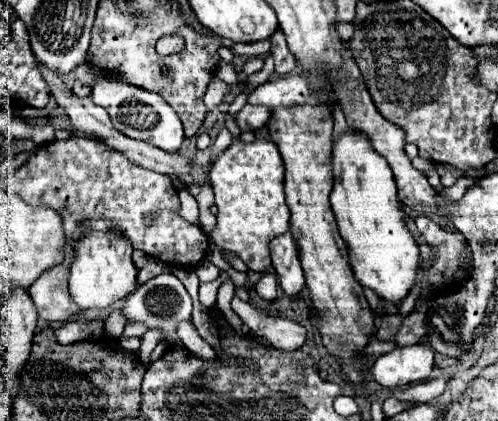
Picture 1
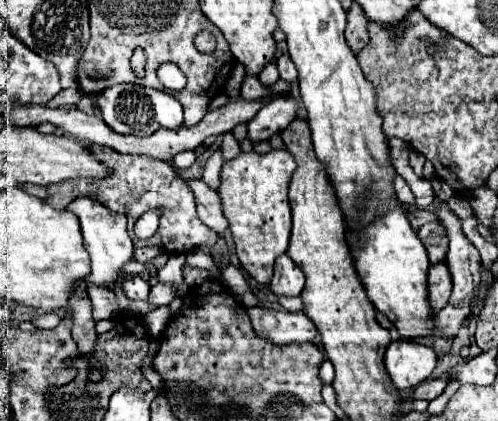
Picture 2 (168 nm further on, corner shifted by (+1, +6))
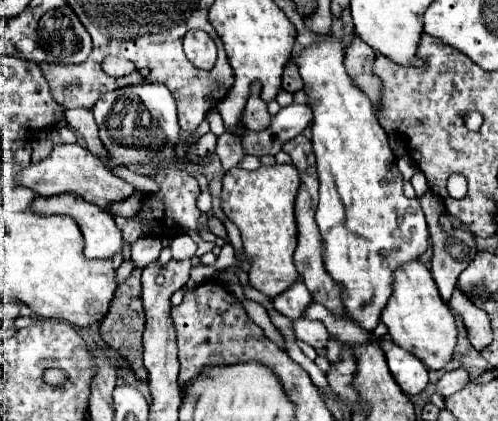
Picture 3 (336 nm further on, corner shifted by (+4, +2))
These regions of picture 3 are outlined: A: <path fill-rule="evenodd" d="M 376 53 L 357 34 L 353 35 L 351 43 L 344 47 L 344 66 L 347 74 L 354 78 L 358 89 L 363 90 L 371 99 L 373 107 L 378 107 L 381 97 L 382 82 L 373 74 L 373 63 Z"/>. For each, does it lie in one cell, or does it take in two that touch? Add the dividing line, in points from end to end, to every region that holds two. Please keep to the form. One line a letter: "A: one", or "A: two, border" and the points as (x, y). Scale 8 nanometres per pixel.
A: one

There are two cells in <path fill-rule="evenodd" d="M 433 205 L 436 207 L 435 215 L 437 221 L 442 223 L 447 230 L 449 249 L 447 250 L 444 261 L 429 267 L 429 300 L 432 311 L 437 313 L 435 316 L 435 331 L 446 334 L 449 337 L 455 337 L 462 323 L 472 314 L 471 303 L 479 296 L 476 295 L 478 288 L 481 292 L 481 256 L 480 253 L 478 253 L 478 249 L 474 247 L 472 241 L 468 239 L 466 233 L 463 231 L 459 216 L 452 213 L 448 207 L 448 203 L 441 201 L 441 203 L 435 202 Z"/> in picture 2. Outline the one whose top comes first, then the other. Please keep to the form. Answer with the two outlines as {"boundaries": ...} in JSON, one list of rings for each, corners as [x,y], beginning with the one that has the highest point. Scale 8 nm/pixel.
{"boundaries":[[[[441,201],[441,203],[433,203],[435,208],[435,215],[437,221],[442,223],[444,228],[447,230],[447,236],[449,238],[449,249],[446,253],[445,262],[450,269],[450,274],[452,276],[453,290],[452,295],[450,296],[448,304],[442,310],[437,312],[435,316],[435,331],[437,333],[446,334],[449,337],[455,337],[457,332],[459,332],[460,326],[462,323],[471,316],[471,303],[475,298],[478,298],[479,295],[476,295],[476,292],[481,292],[482,288],[482,272],[480,272],[480,263],[481,256],[478,253],[478,249],[474,247],[472,241],[468,239],[466,233],[463,231],[461,220],[459,216],[456,216],[455,213],[452,213],[448,207],[448,203]]],[[[445,261],[429,267],[428,291],[432,311],[437,313],[448,304],[452,295],[453,282]]]]}

